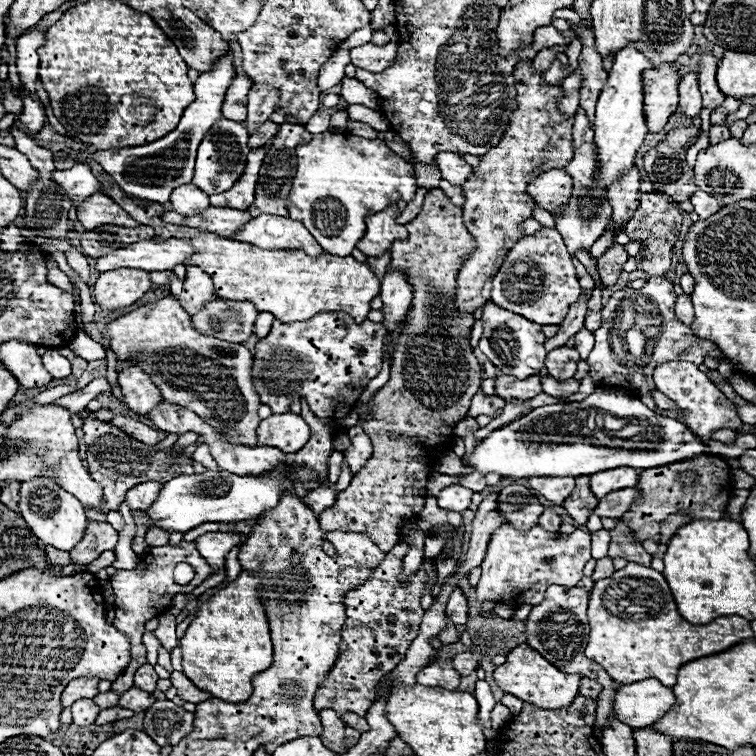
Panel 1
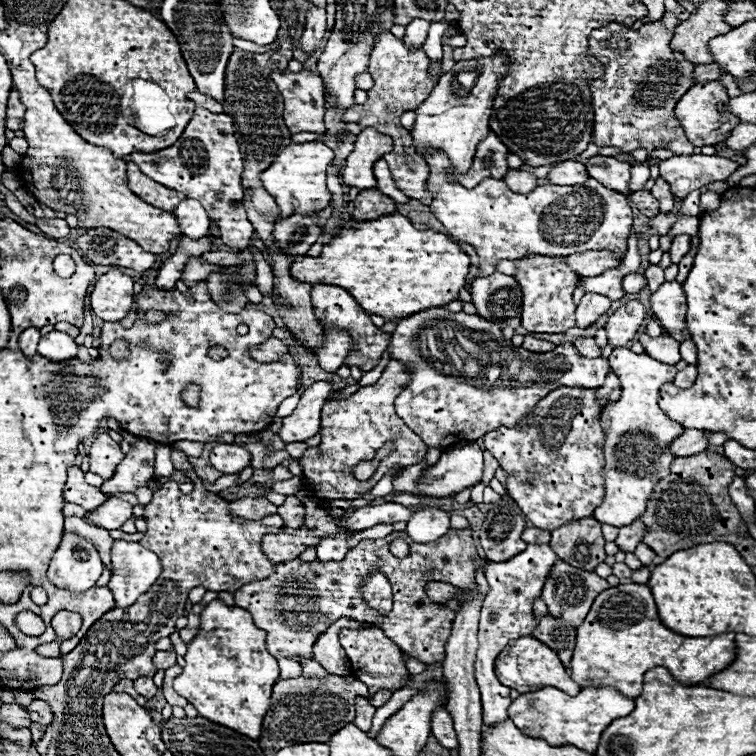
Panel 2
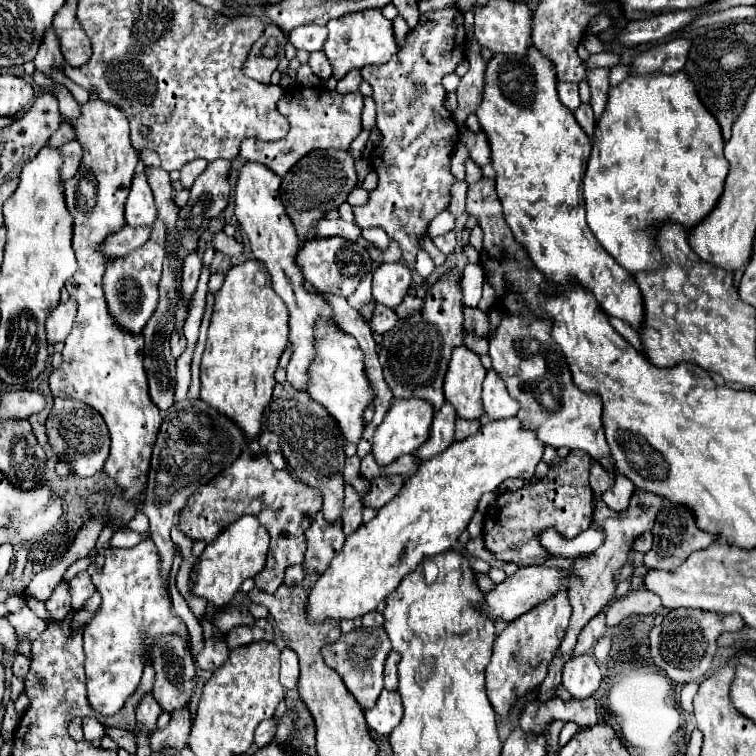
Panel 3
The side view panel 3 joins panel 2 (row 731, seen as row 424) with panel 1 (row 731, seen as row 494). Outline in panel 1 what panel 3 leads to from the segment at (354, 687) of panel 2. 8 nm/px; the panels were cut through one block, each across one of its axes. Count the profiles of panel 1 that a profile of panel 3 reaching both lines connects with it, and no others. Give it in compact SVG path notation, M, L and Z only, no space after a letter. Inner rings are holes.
M322 710L320 712L320 718L322 718L322 742L324 746L328 746L332 752L336 754L344 754L346 748L344 748L344 722L336 716L334 710Z

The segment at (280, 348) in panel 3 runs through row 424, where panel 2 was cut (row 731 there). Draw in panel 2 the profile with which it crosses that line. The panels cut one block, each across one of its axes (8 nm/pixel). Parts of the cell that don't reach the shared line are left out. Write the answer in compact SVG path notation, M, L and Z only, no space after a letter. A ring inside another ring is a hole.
M212 600L200 614L200 628L194 640L188 644L184 660L186 666L182 668L182 674L174 678L174 690L184 696L190 704L194 704L200 716L258 740L264 714L268 712L272 686L278 680L280 668L276 658L266 650L264 630L260 630L252 622L252 616L246 610L240 610L238 606L228 606L222 600Z

